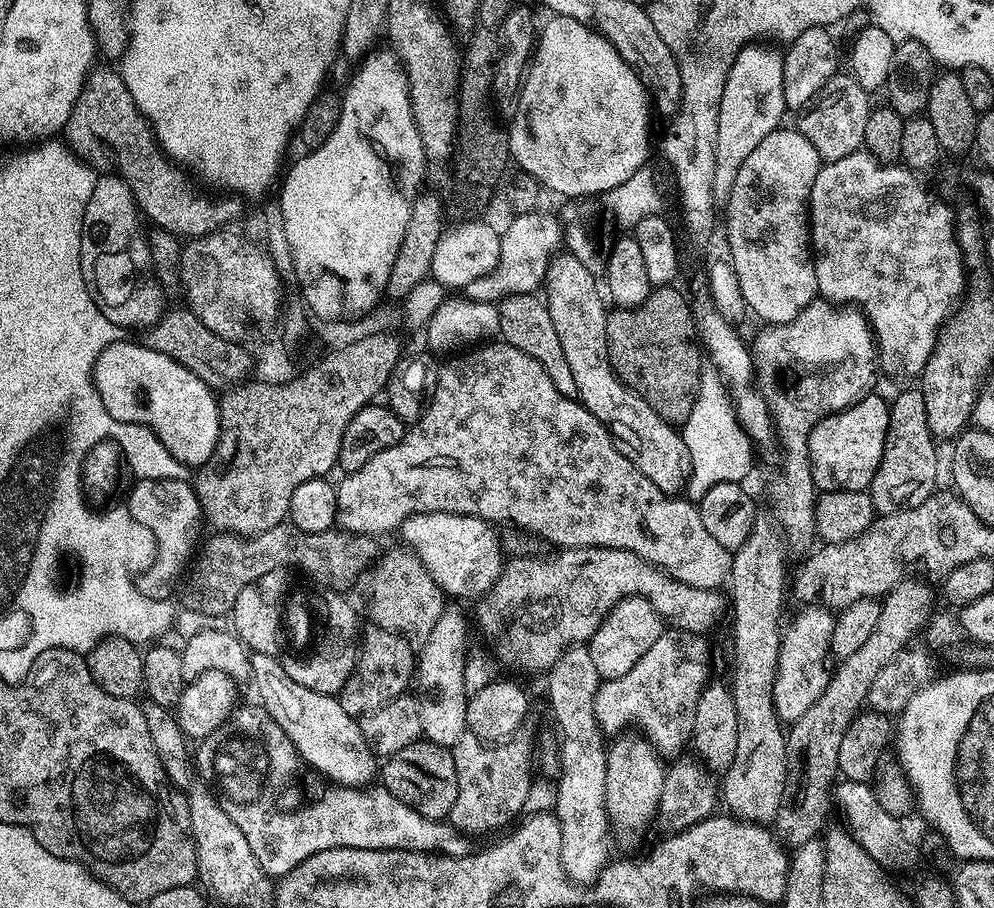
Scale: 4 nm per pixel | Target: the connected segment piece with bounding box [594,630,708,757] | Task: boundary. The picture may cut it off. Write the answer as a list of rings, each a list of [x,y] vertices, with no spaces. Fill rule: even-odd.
[[[676,630],[661,632],[658,642],[654,642],[654,646],[650,646],[650,650],[646,650],[646,654],[638,658],[638,662],[634,662],[634,667],[627,674],[622,674],[622,678],[605,680],[601,683],[594,698],[594,714],[600,723],[600,729],[606,734],[620,734],[625,730],[639,729],[644,739],[665,757],[678,755],[687,744],[689,747],[692,740],[692,723],[696,713],[696,703],[706,687],[704,679],[707,678],[708,672],[704,669],[702,661],[683,660],[680,657],[679,635],[681,636],[681,633]]]

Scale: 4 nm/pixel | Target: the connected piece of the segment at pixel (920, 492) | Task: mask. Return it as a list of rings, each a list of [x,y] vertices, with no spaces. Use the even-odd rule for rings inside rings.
[[[912,386],[891,397],[888,410],[886,446],[878,470],[872,479],[870,495],[877,513],[898,512],[909,502],[925,500],[933,495],[936,484],[936,444],[928,419],[926,402],[919,387]]]

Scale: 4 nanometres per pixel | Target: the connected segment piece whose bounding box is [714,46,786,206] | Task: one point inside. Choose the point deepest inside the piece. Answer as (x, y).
(752, 105)

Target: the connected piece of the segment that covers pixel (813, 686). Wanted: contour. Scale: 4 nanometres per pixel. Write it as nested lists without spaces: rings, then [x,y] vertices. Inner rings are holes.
[[[804,608],[796,616],[792,629],[783,633],[780,642],[780,657],[776,667],[776,681],[772,691],[772,701],[776,707],[776,715],[781,721],[791,722],[802,718],[814,702],[826,690],[830,668],[824,663],[830,660],[832,651],[832,631],[837,622],[824,608]]]

